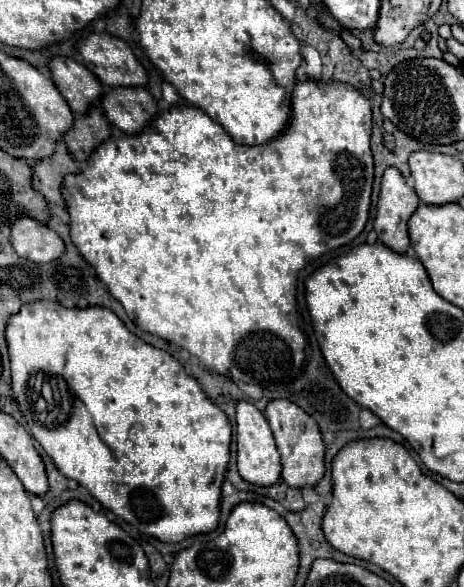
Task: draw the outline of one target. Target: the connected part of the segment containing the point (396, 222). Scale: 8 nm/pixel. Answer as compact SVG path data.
M386 168L378 200L378 216L374 220L374 230L384 246L400 254L410 248L408 220L418 206L420 198L414 188L406 184L406 178L398 168Z

